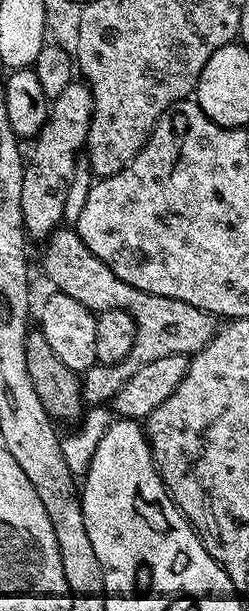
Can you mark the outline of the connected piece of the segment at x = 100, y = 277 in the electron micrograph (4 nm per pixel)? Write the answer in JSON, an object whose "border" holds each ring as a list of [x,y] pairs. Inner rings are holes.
{"border":[[[61,225],[48,236],[43,244],[44,256],[40,263],[44,266],[44,275],[53,283],[55,290],[61,295],[74,297],[86,309],[93,313],[122,309],[130,313],[136,326],[134,345],[130,353],[122,361],[111,365],[97,365],[83,372],[80,381],[80,396],[88,405],[108,405],[113,397],[142,369],[142,365],[150,365],[150,361],[158,361],[171,355],[193,356],[199,353],[217,333],[217,316],[206,309],[198,309],[194,305],[186,305],[186,301],[178,301],[174,297],[162,297],[158,293],[146,293],[142,289],[134,289],[134,285],[126,285],[108,268],[78,237],[75,229]]]}

